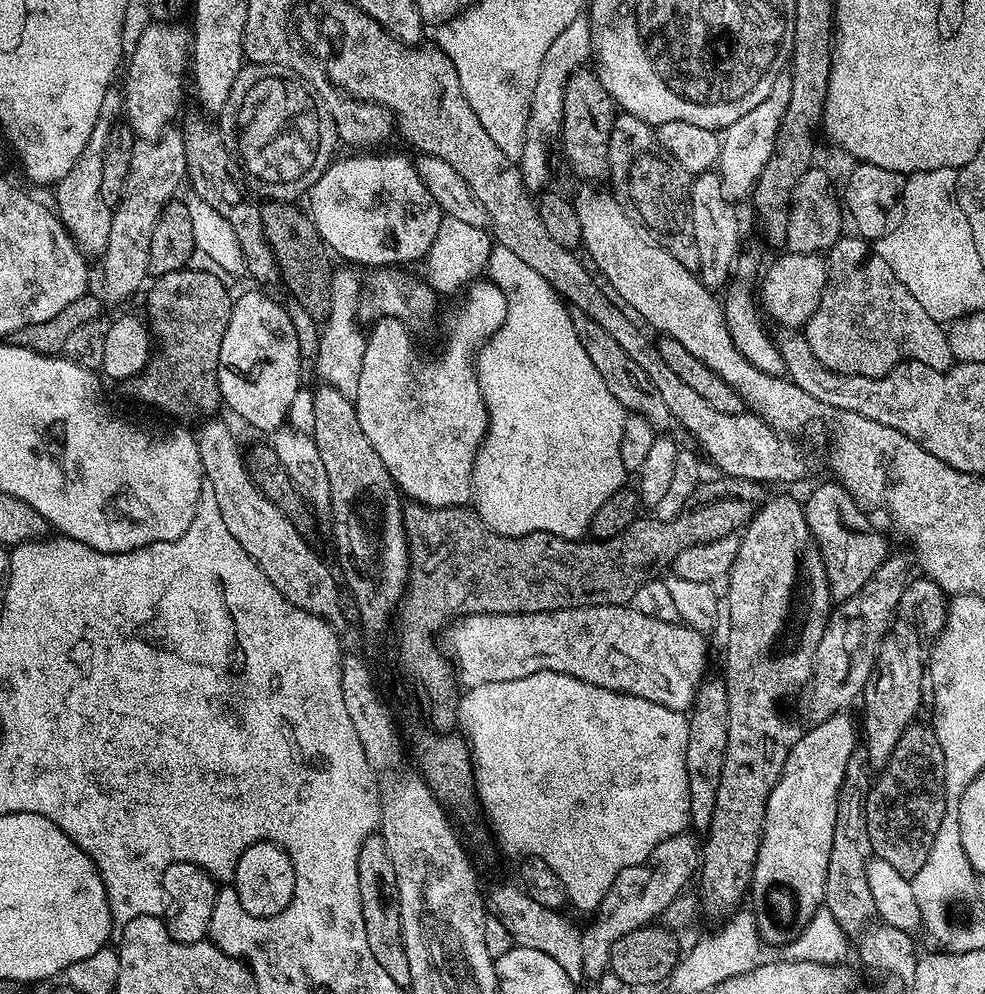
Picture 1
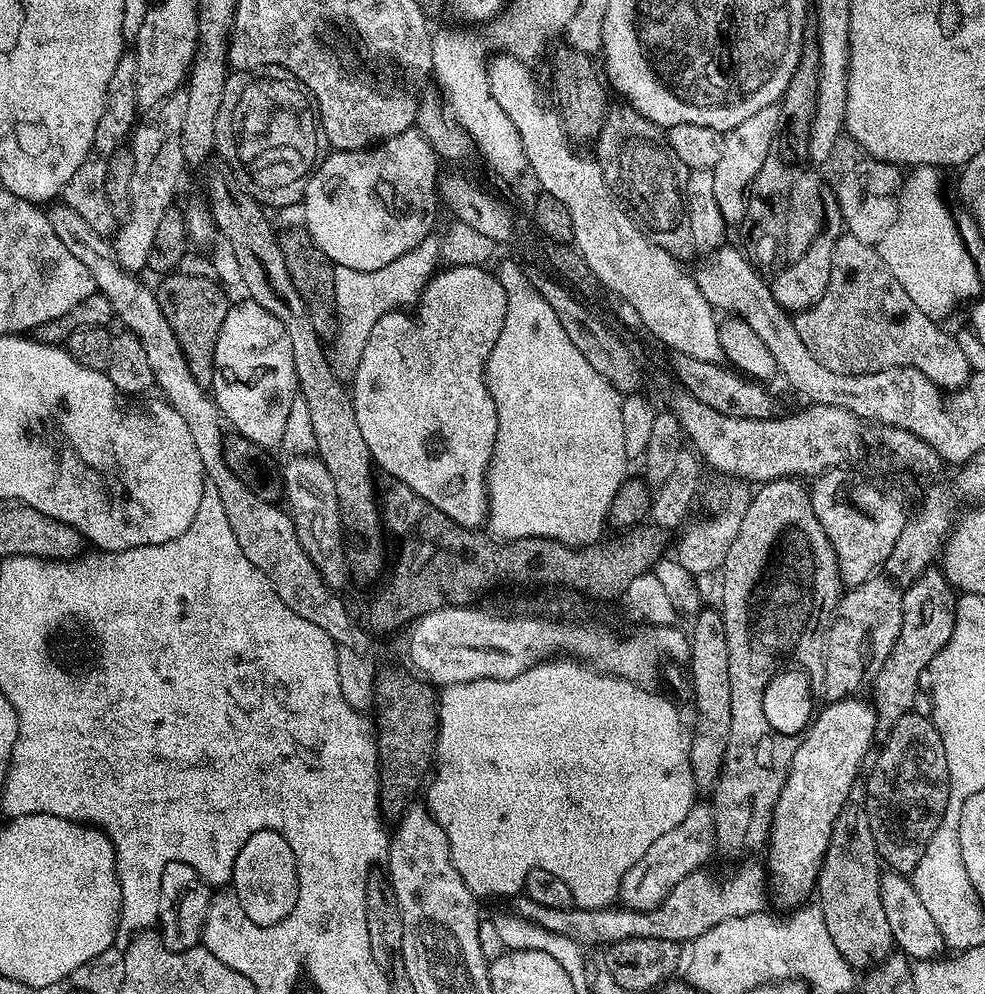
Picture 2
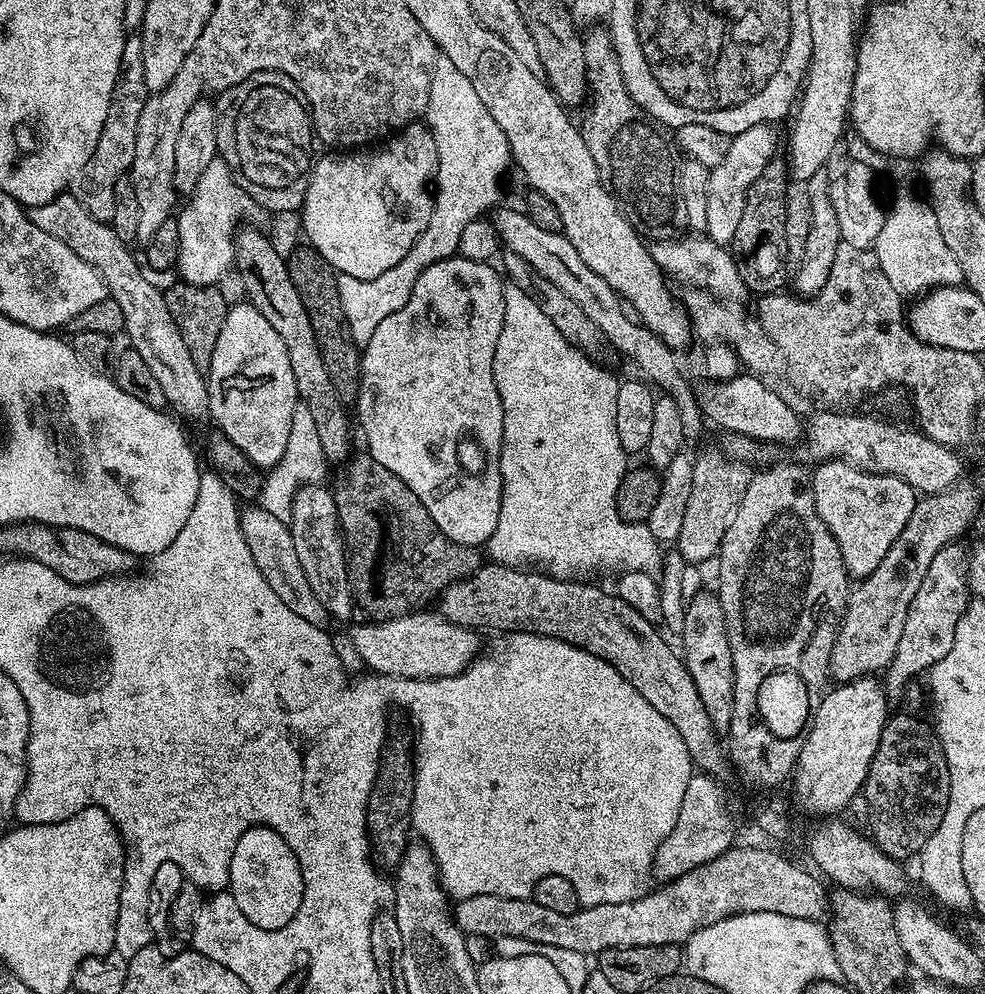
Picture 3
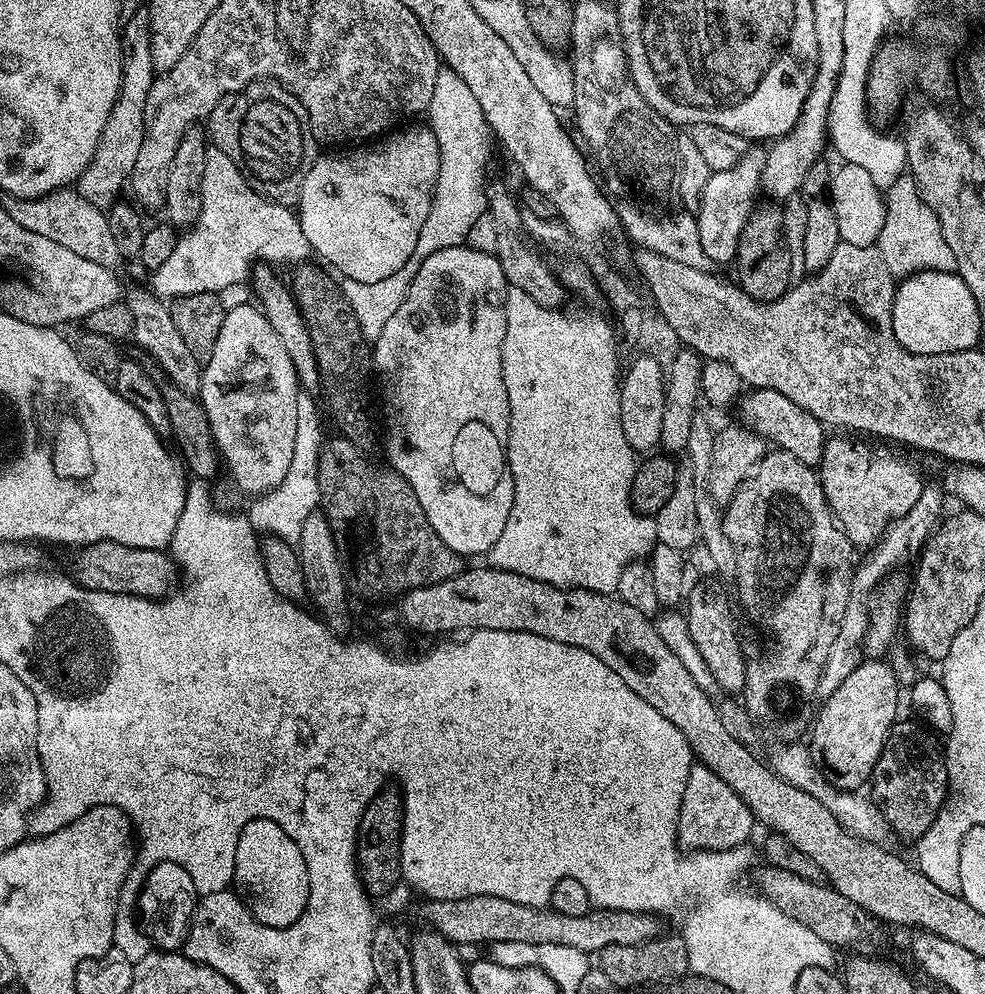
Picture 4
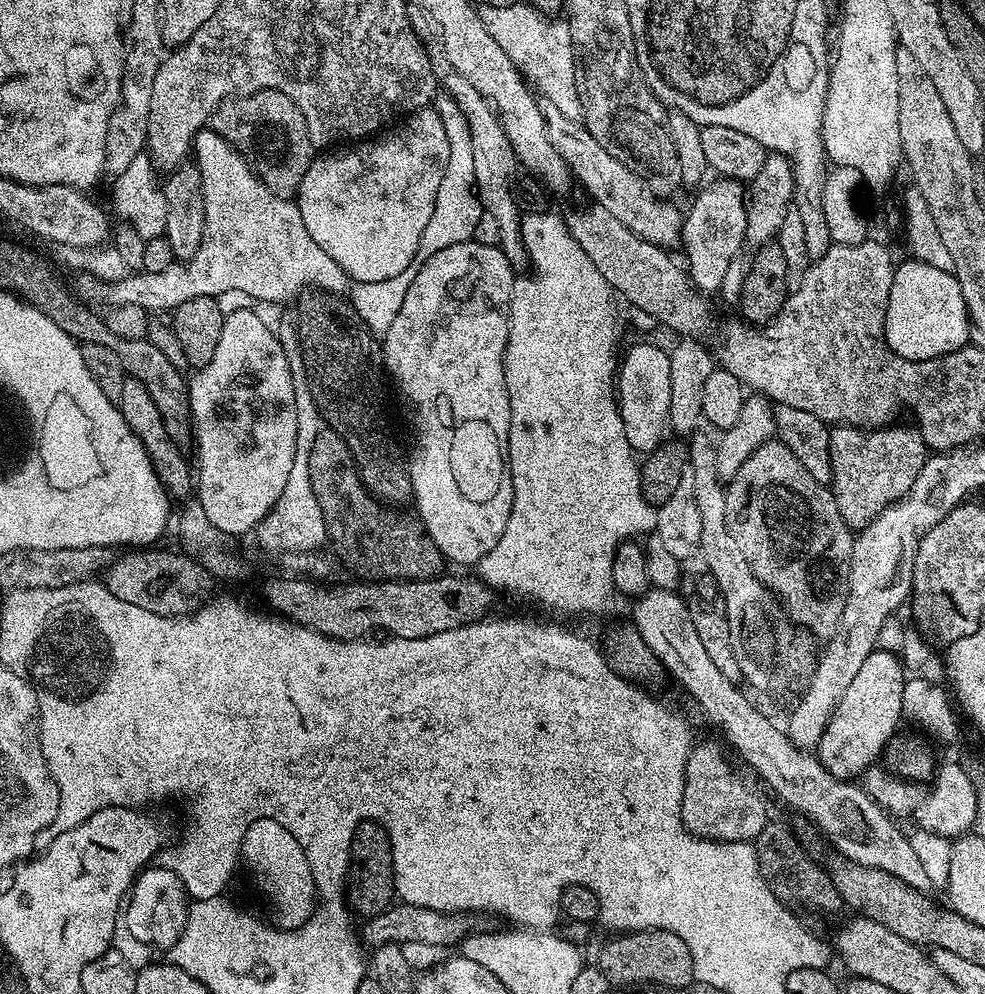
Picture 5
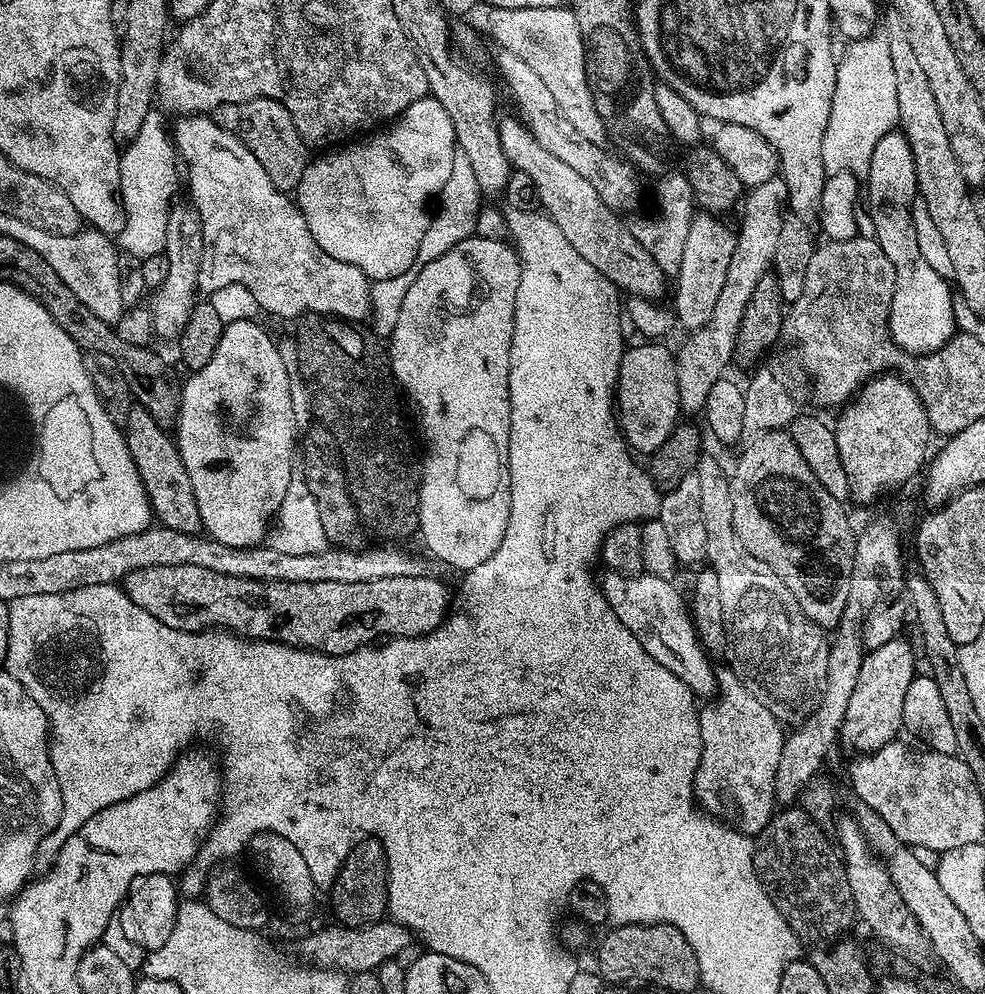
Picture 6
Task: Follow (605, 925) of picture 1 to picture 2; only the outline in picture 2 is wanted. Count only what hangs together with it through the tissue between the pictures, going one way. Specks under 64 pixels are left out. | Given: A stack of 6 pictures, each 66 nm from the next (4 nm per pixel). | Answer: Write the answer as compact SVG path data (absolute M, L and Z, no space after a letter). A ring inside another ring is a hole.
M697 802L692 805L690 814L674 830L666 830L662 838L657 838L650 845L650 850L626 870L620 883L619 903L626 908L633 908L641 912L658 906L668 897L670 890L686 878L686 874L694 874L705 867L704 864L711 858L712 852L717 851L716 827L712 817L712 809L707 803Z

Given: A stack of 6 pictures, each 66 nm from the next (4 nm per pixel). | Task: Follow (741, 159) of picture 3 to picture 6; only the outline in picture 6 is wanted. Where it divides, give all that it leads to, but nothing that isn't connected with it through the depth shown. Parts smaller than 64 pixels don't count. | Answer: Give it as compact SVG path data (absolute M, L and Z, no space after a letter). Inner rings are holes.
M716 214L693 215L692 221L690 222L690 230L686 234L686 247L682 249L682 262L680 263L680 269L674 274L674 280L676 280L676 312L674 308L674 316L678 321L678 324L681 324L684 328L688 328L687 330L701 328L710 318L710 314L714 314L714 305L718 303L718 294L722 294L722 286L726 286L726 270L730 266L730 254L734 254L734 250L736 249L736 232L733 231L733 229L728 229L720 220L723 219Z

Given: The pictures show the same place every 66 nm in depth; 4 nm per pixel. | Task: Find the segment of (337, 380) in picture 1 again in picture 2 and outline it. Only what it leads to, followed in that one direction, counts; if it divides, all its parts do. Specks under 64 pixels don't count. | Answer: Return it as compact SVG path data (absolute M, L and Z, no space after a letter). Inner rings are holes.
M439 235L428 236L417 248L402 254L402 258L394 258L394 262L382 266L382 270L359 272L350 270L350 266L334 267L334 298L340 329L331 345L330 359L341 377L351 377L356 371L362 350L370 338L370 330L374 330L374 322L378 322L382 314L407 309L419 300L424 287L441 267L441 241Z

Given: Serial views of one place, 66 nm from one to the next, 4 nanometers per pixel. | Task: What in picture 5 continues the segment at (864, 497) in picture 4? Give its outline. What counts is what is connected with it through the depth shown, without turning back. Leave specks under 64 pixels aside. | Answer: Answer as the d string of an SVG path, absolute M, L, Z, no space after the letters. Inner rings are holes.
M836 426L829 431L830 466L832 467L831 490L838 502L838 510L849 528L866 527L889 504L900 500L914 486L918 470L922 470L930 449L924 443L919 428L853 428Z

